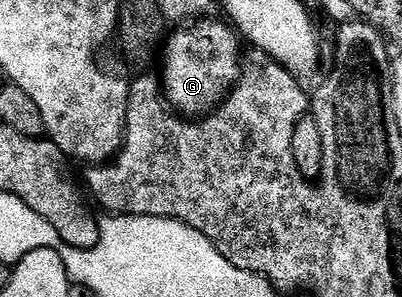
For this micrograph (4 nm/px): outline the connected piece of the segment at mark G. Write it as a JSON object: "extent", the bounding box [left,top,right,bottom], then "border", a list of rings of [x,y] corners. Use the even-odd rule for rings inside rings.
{"extent":[163,19,242,115],"border":[[[201,19],[188,27],[178,28],[181,30],[174,37],[172,34],[163,46],[163,96],[182,115],[205,115],[216,110],[241,79],[242,42],[232,24],[213,20]]]}

